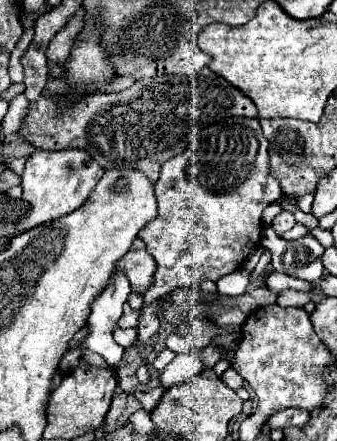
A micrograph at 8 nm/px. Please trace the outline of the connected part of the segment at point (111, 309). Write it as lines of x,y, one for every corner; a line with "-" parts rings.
114,269
114,271
112,271
112,277
110,277
110,283
102,289
102,295
98,295
98,299
94,299
94,303
90,305
90,319
88,319
90,335
86,337
86,341
84,341
78,349
72,349
72,351
68,351
68,353
62,357
60,367
64,367
66,371
72,371
72,369
80,363
84,349
90,349
90,351
94,351
94,353
99,353
112,367
118,365
122,359
124,349
116,343
113,338
113,333
114,329
116,329
116,321
122,317
122,305
124,305
124,301
128,299
130,291
132,291
132,289
130,289
130,281
128,281
126,277
122,277
122,271
120,271
120,269

